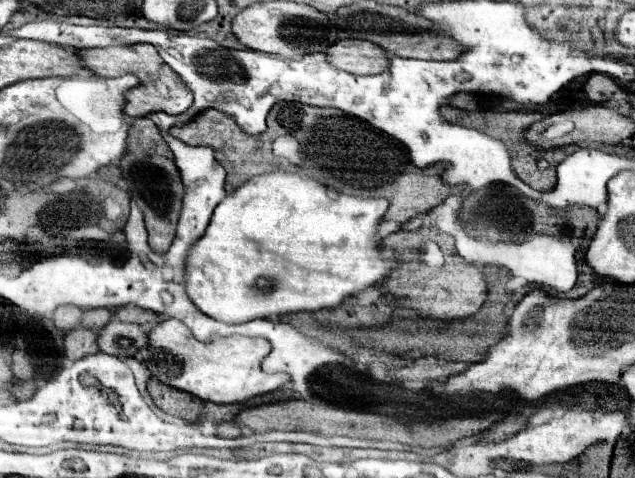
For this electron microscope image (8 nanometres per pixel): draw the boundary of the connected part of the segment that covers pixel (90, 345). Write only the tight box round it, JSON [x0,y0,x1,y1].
[65,328,97,360]

